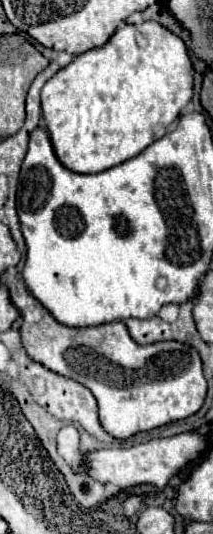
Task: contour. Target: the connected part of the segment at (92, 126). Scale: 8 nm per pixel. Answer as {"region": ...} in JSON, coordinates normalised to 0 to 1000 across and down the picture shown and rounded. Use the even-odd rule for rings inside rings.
{"region":[[[723,37],[554,49],[488,86],[357,105],[310,127],[272,131],[188,172],[197,217],[263,296],[366,326],[460,326],[629,296],[732,262],[723,240],[789,240],[892,191],[901,142],[911,131],[873,82],[798,56]]]}

